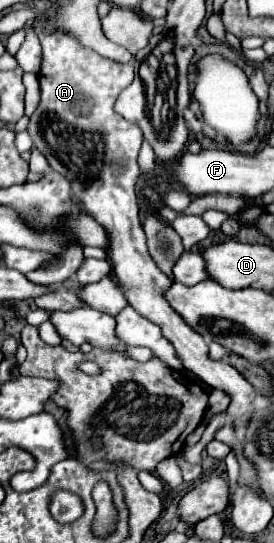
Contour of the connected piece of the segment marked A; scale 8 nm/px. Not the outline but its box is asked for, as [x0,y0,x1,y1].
[28,16,256,430]

